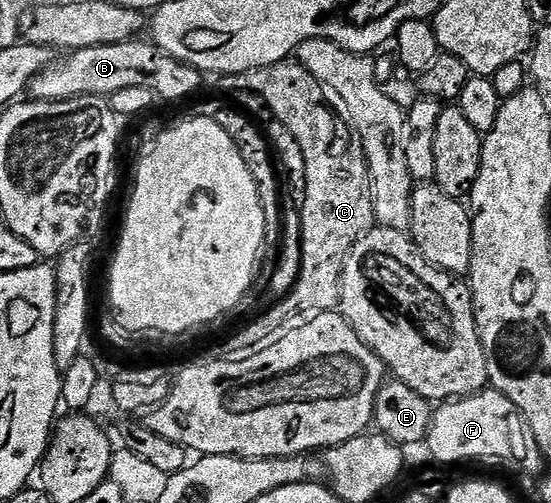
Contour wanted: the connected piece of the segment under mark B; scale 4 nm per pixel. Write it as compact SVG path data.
M136 38L134 40L126 40L125 42L117 42L116 44L110 44L109 46L89 46L88 48L82 48L76 52L64 55L64 60L60 62L52 63L50 68L45 68L41 74L37 74L34 79L31 80L29 85L29 96L32 100L68 100L74 96L102 96L104 98L110 98L113 94L117 94L117 90L125 90L129 86L145 86L149 90L153 90L156 97L160 101L163 100L183 100L186 96L191 96L199 88L199 80L201 80L201 73L197 71L193 66L189 66L185 62L181 62L177 58L173 58L165 50L161 50L150 39Z

